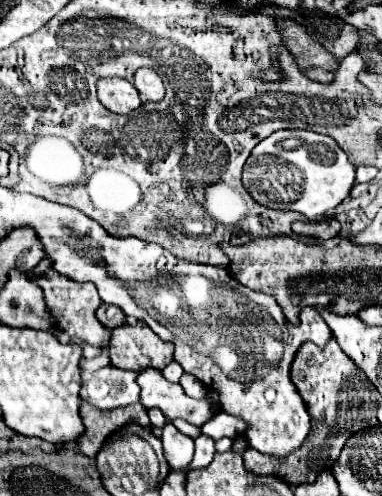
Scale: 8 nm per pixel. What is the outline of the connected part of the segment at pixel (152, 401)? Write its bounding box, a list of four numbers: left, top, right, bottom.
[136,367,216,427]

